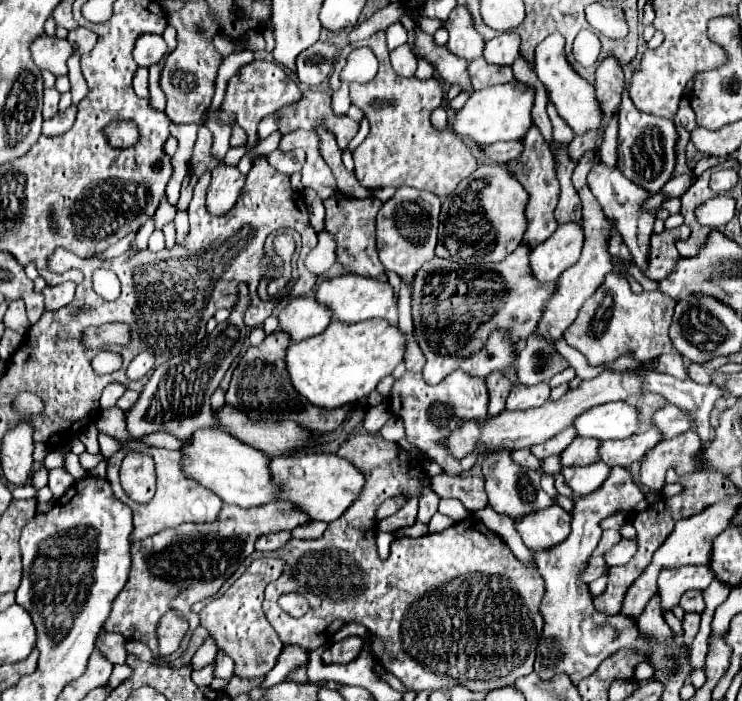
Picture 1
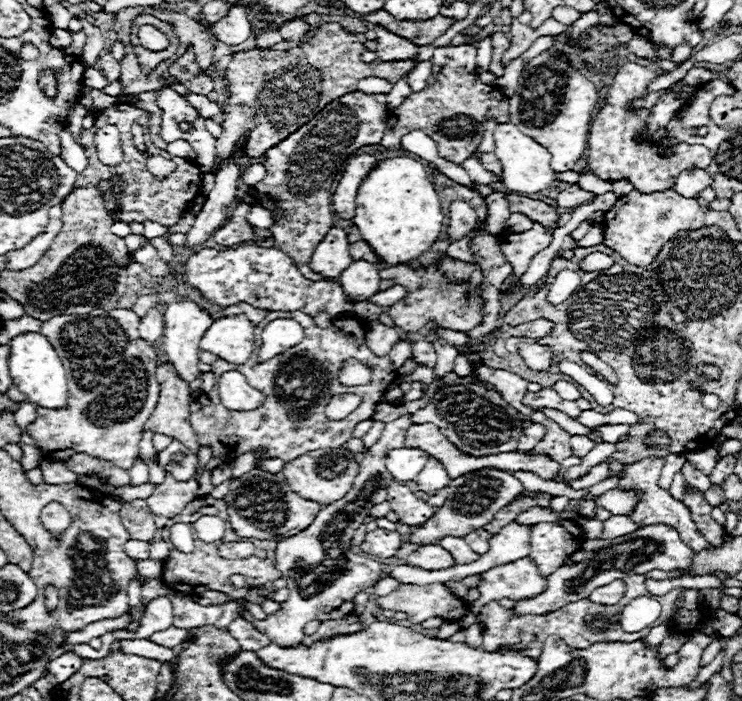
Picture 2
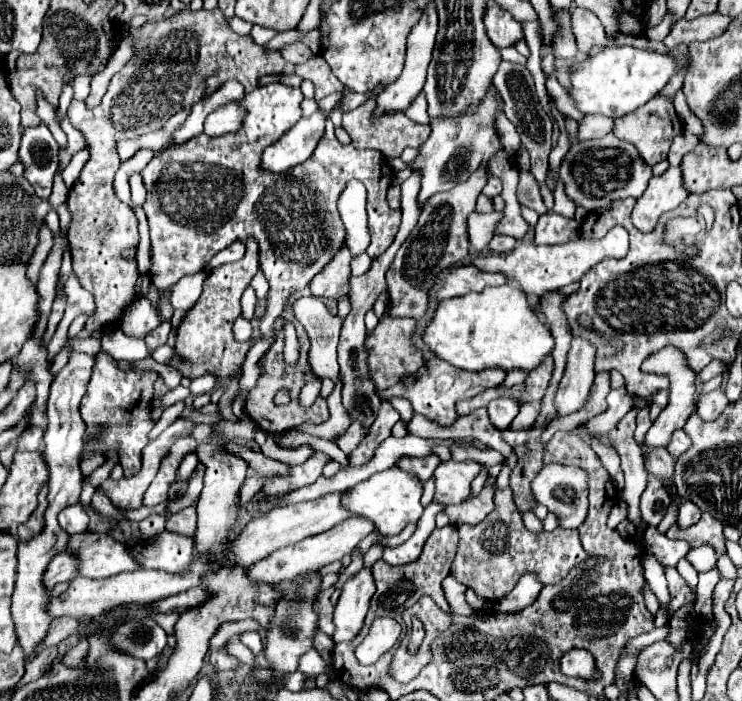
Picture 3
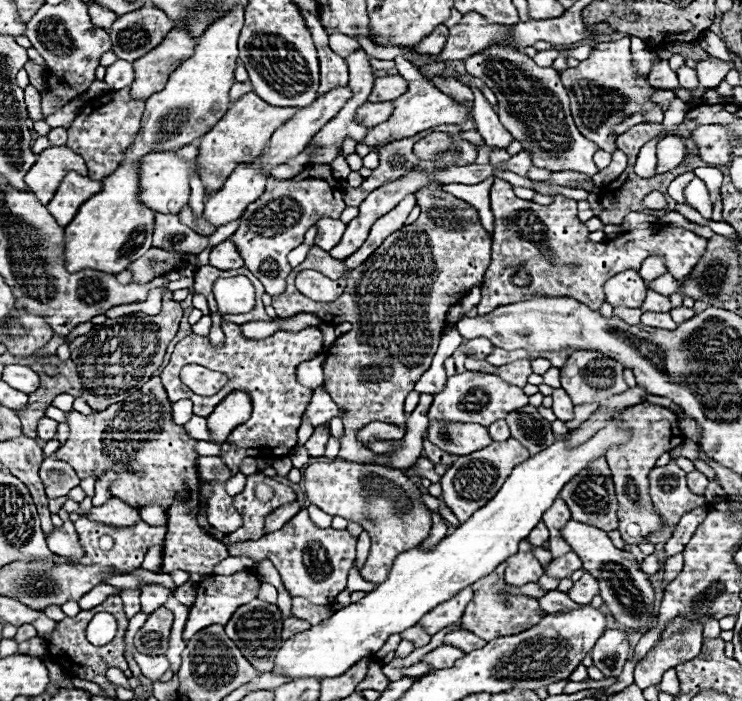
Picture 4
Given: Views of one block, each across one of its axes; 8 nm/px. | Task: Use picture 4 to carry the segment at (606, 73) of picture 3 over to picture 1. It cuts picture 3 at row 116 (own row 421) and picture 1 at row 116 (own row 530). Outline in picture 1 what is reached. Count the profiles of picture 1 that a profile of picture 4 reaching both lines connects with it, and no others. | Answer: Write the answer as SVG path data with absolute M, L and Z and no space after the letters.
M520 82L490 86L486 90L472 92L464 108L454 114L452 128L456 134L478 146L488 146L500 140L520 140L532 126L532 116L530 116L532 102L534 102L532 90L528 86L522 86Z

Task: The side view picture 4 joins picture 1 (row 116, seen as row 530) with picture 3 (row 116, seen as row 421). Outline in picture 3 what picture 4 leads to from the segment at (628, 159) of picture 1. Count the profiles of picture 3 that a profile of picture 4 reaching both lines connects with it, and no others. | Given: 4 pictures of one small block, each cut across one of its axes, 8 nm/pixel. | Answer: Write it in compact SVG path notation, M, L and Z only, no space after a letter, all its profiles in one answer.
M654 96L650 102L646 102L646 106L640 106L638 110L634 110L634 114L626 114L622 118L618 118L614 122L614 134L620 138L620 140L626 140L630 144L634 144L640 152L640 156L650 164L654 166L656 162L662 162L666 160L666 154L670 150L670 144L676 136L676 122L678 122L678 116L674 112L674 106L670 100L666 98L660 98L660 96Z

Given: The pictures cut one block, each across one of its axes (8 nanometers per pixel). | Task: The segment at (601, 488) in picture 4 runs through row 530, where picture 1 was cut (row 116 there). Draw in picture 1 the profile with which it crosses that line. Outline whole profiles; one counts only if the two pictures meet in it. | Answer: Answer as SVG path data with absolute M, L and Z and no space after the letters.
M602 62L596 70L596 98L604 110L604 124L602 130L598 132L600 136L604 134L606 120L610 120L610 114L618 108L621 103L621 96L626 84L624 72L618 66L618 62Z

